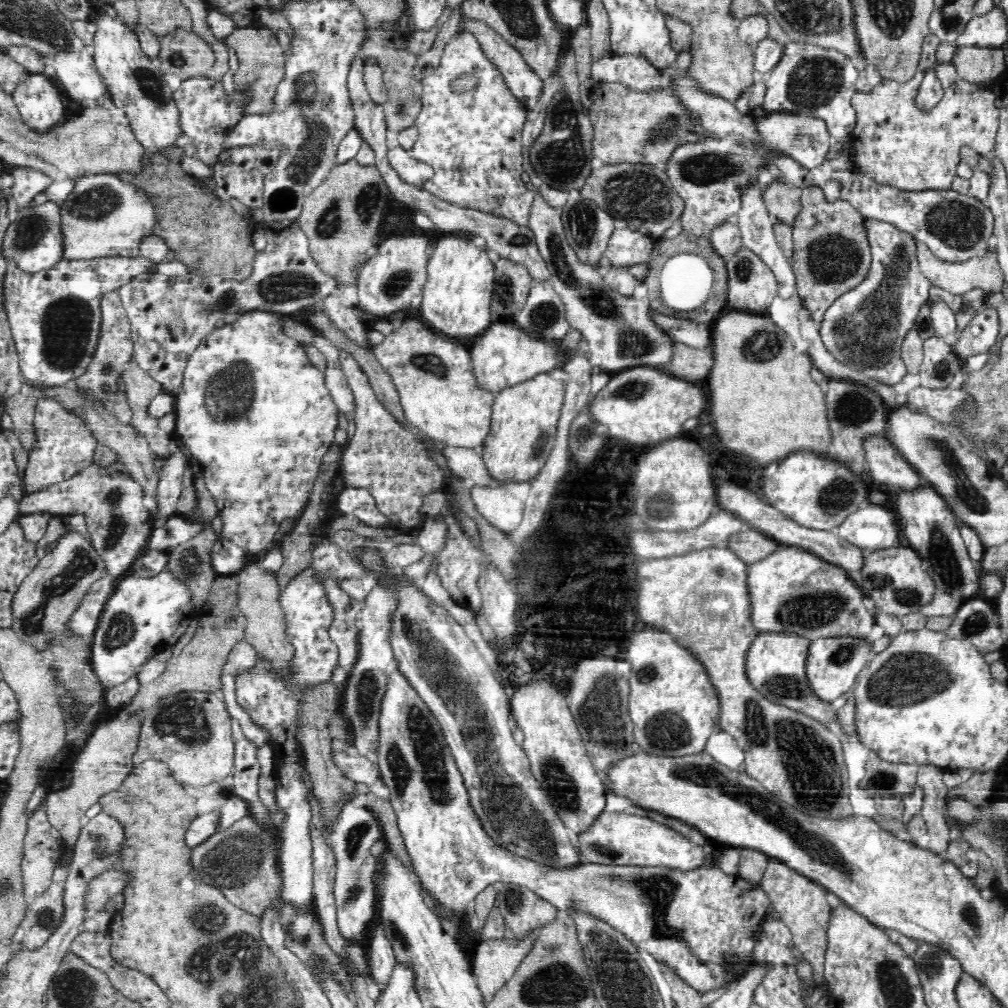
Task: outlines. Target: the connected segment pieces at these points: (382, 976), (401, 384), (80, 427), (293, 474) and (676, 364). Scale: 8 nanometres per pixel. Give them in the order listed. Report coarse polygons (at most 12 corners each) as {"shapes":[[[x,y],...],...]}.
{"shapes":[[[382,922],[370,945],[370,975],[382,993],[395,963]],[[408,318],[371,352],[406,419],[479,450],[496,395],[468,347]],[[35,392],[26,495],[94,462],[82,419]],[[286,316],[189,356],[173,435],[222,539],[300,518],[339,409]],[[675,342],[671,374],[706,384],[713,348]]]}

